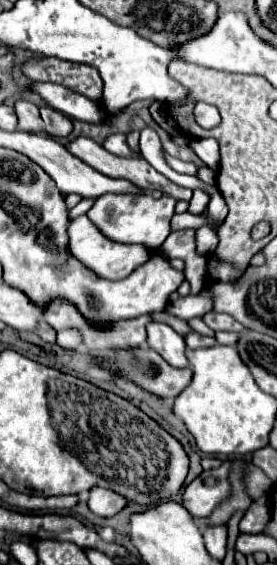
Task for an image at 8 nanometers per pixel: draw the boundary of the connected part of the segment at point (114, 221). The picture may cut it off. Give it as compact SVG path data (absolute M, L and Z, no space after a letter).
M102 195L94 201L92 209L86 213L90 221L112 241L118 243L142 243L152 251L160 249L160 245L170 235L170 219L174 215L176 199L162 195L160 199L152 199L150 195L142 197L126 197L126 195Z

